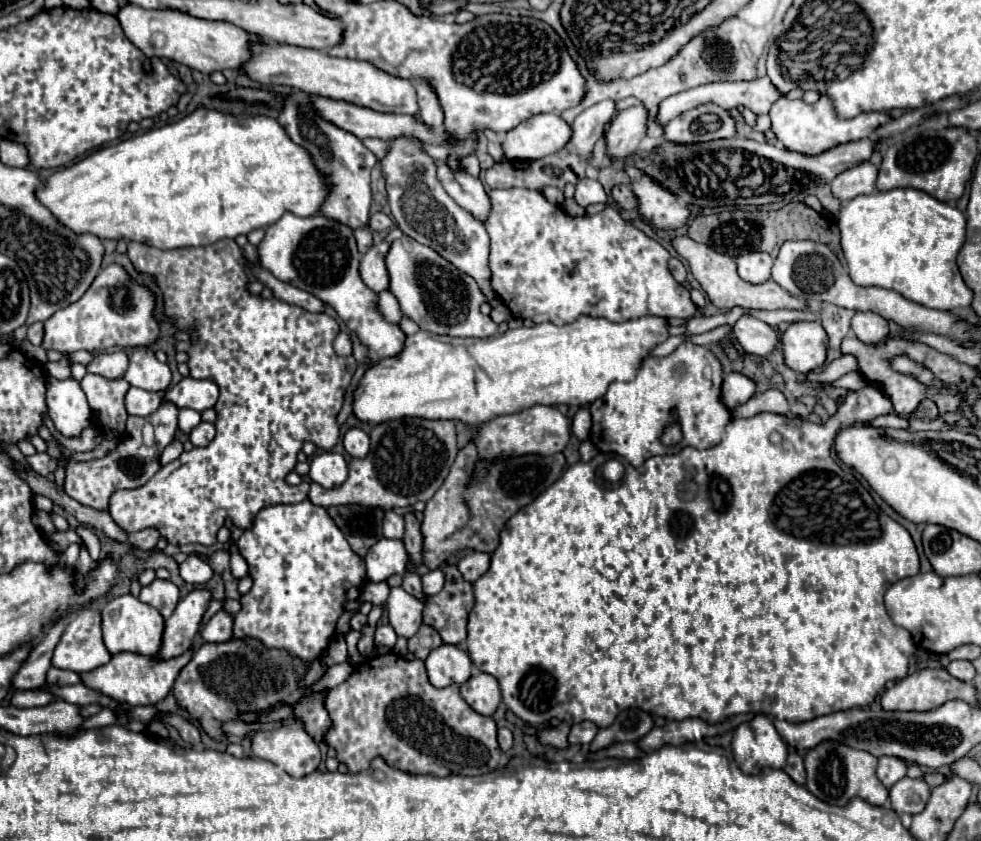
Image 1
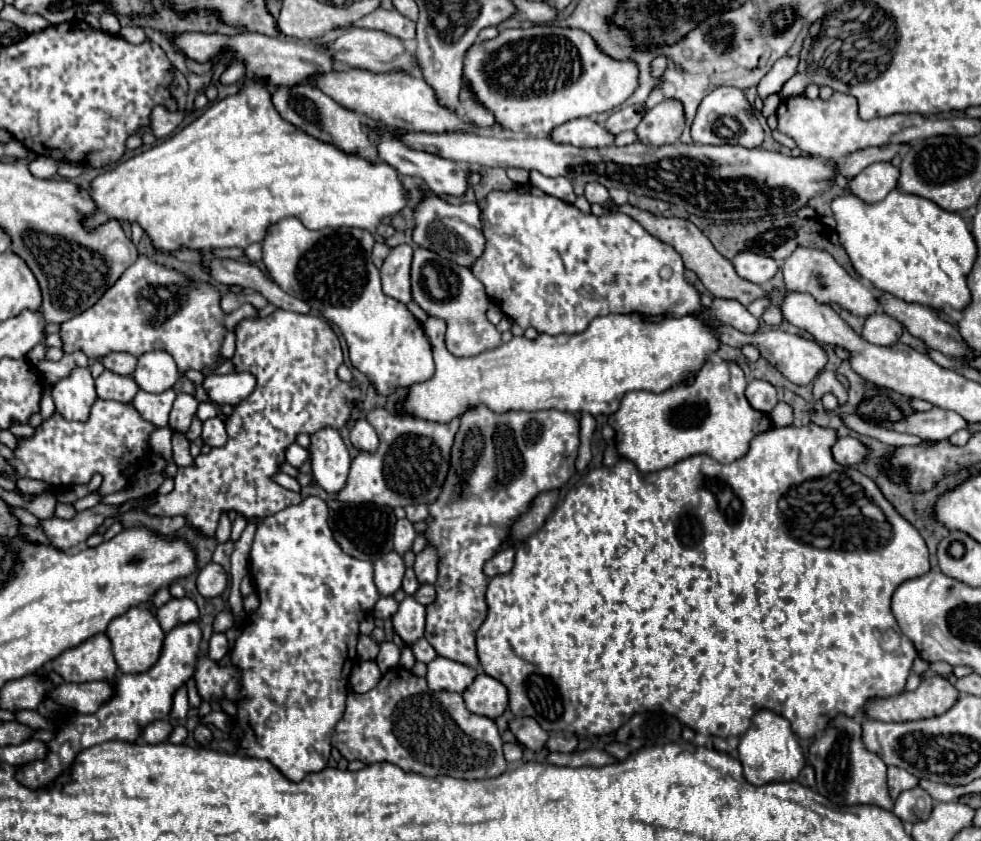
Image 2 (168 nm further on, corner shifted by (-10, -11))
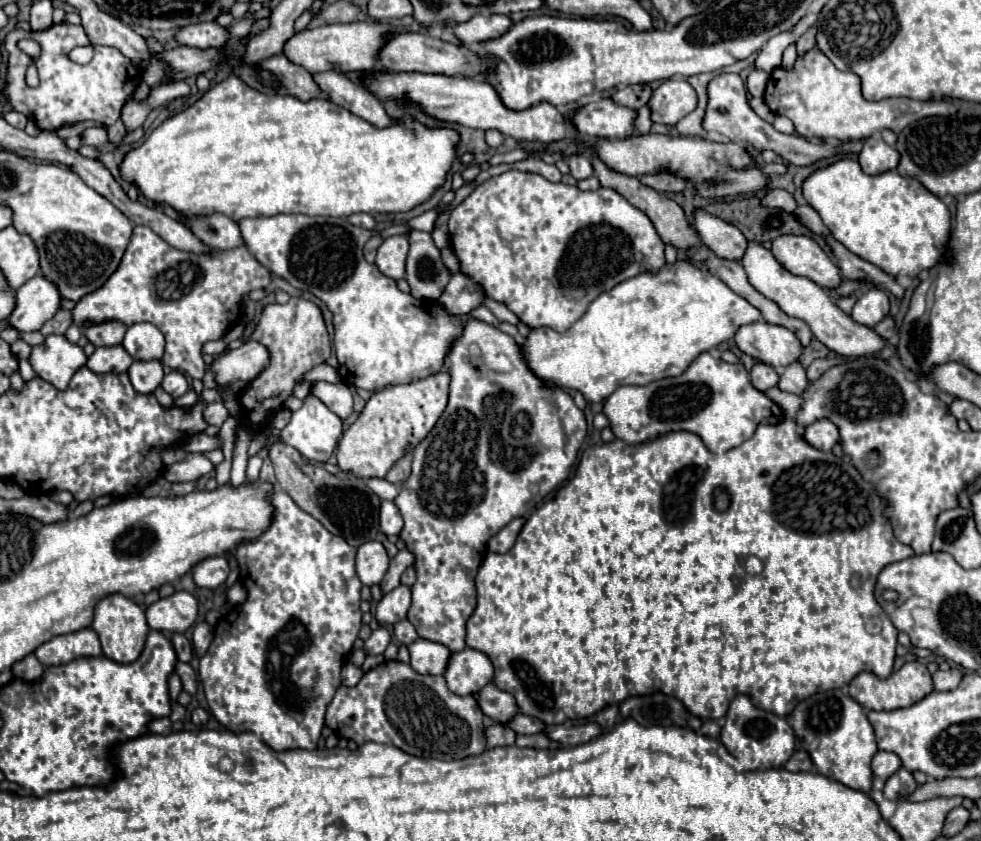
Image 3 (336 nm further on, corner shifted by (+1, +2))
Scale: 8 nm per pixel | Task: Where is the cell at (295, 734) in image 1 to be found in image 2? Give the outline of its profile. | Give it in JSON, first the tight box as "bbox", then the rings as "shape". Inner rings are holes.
{"bbox":[231,497,379,781],"shape":[[[307,497],[303,503],[287,507],[257,523],[249,573],[255,581],[259,609],[247,615],[241,637],[235,641],[231,653],[233,665],[243,673],[243,699],[237,703],[239,723],[245,733],[241,747],[249,757],[275,763],[291,781],[299,781],[303,775],[327,767],[331,755],[329,739],[335,723],[343,715],[349,673],[357,663],[355,645],[359,621],[379,599],[373,583],[373,563],[347,555],[339,543],[335,543],[327,515],[327,503],[323,499]]]}

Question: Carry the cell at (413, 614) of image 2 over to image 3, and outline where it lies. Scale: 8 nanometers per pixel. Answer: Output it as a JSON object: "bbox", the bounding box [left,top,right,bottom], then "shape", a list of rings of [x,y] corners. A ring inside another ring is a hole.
{"bbox":[376,586,410,626],"shape":[[[398,586],[392,592],[388,592],[376,606],[376,620],[386,626],[386,624],[396,624],[398,620],[406,618],[406,612],[410,608],[410,588],[408,586]]]}

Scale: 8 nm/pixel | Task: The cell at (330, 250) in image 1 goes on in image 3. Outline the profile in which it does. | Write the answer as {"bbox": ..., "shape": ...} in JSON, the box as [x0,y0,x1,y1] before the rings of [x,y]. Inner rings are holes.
{"bbox":[238,214,500,392],"shape":[[[278,214],[272,218],[242,218],[238,228],[260,264],[294,288],[318,296],[334,312],[338,374],[348,386],[378,392],[388,386],[428,378],[440,372],[450,342],[460,338],[472,316],[490,326],[500,324],[484,306],[456,316],[448,314],[436,300],[416,300],[412,294],[400,292],[392,278],[380,274],[362,256],[362,246],[374,232],[352,226],[344,218]]]}

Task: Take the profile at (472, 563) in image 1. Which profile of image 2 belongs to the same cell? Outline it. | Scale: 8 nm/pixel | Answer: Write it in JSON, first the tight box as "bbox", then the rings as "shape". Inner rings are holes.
{"bbox":[485,547,515,579],"shape":[[[507,547],[503,551],[499,551],[493,559],[489,559],[485,563],[485,575],[487,579],[493,579],[495,575],[503,575],[503,573],[509,573],[511,567],[513,567],[513,557],[515,557],[515,549],[513,547]]]}

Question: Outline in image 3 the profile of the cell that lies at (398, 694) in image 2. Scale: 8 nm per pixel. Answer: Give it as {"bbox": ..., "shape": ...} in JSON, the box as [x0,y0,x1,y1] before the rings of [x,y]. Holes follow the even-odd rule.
{"bbox":[326,662,486,760],"shape":[[[384,662],[362,676],[354,686],[340,686],[326,710],[326,726],[356,744],[392,744],[408,754],[456,760],[478,756],[486,750],[482,710],[474,696],[458,696],[448,690],[442,676],[422,676],[410,664]]]}

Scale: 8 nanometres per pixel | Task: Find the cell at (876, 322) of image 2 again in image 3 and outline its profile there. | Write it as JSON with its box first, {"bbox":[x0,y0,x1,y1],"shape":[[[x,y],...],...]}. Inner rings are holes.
{"bbox":[852,288,890,326],"shape":[[[870,288],[866,294],[862,294],[852,310],[852,320],[862,326],[876,326],[882,322],[890,312],[890,300],[888,294],[880,288]]]}

